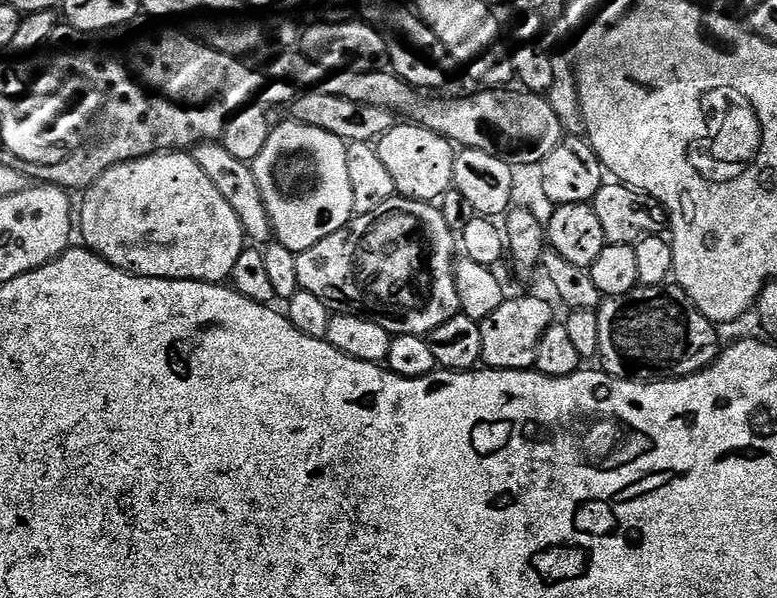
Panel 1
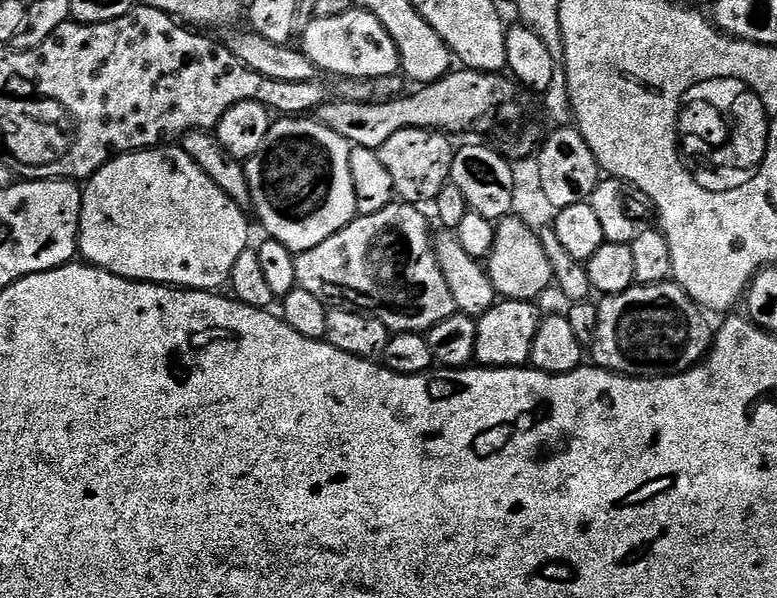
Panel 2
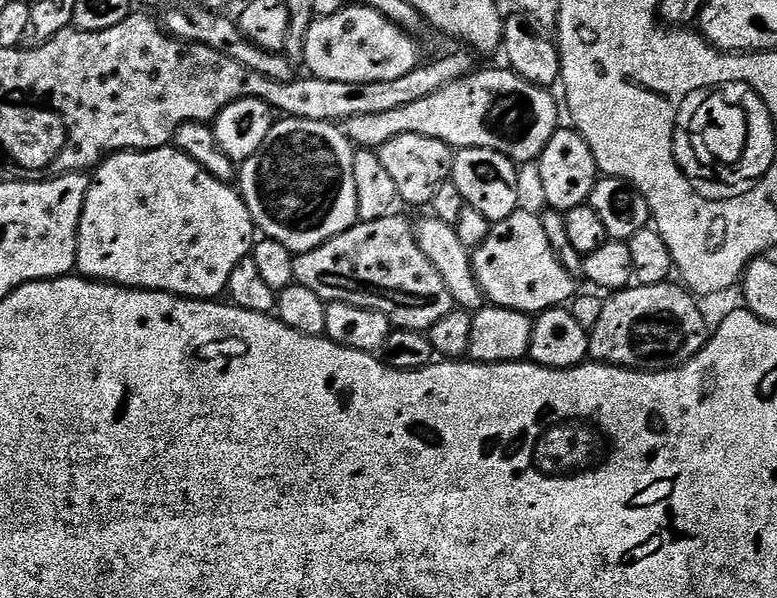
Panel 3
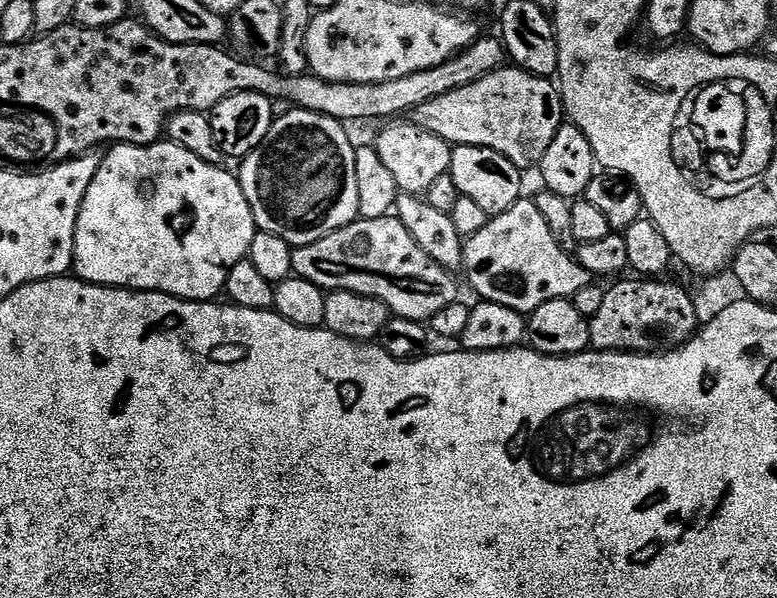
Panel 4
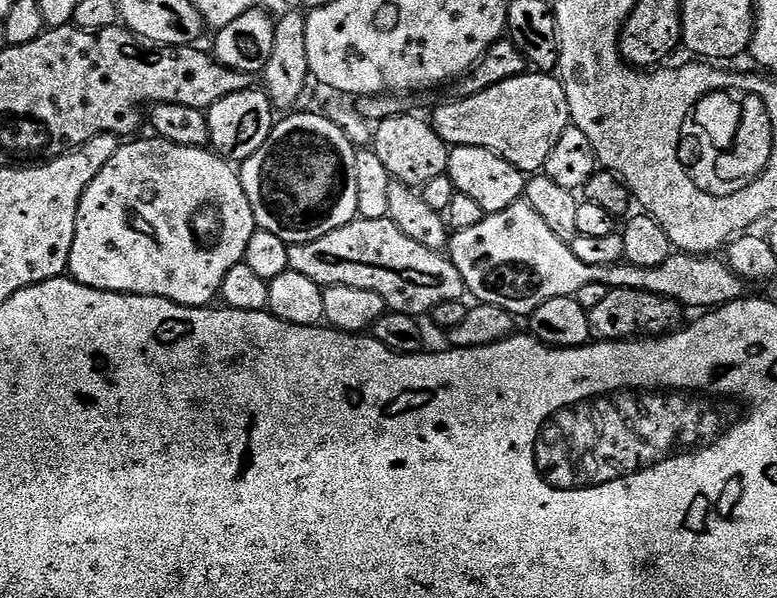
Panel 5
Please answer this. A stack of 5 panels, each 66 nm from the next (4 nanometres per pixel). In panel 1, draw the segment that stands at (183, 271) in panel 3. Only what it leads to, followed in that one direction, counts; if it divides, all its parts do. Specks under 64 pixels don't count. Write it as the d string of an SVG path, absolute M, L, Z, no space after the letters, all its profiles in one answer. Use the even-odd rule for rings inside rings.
M187 151L160 152L156 156L122 162L106 170L83 196L84 201L78 204L78 232L84 235L83 243L88 251L134 276L224 284L231 277L238 254L246 247L238 214L234 214L230 202L218 194L218 186L206 178L206 170Z

